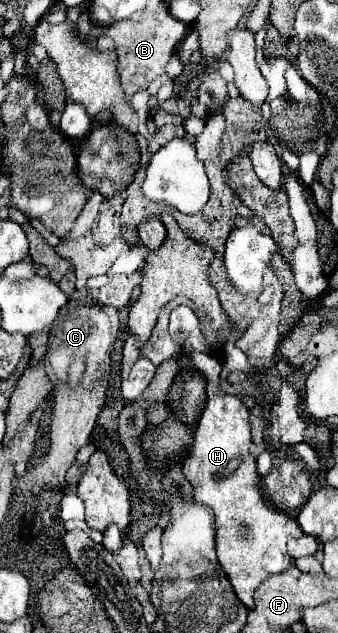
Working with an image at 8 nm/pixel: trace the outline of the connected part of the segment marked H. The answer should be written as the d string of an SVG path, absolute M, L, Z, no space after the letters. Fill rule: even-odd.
M193 353L191 357L207 381L207 405L201 413L191 451L183 463L183 473L193 487L193 499L213 509L217 527L217 559L225 573L231 571L229 581L237 597L253 609L253 593L263 579L269 577L269 571L285 571L293 565L285 545L287 539L299 537L303 531L295 519L275 511L263 499L257 463L251 453L249 411L239 397L221 391L221 363L207 353ZM243 529L247 531L247 537L241 537Z

